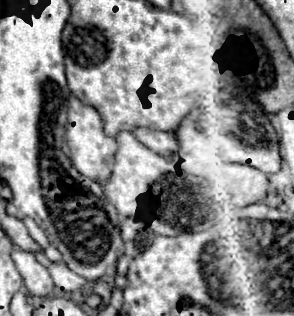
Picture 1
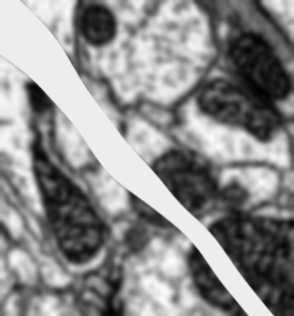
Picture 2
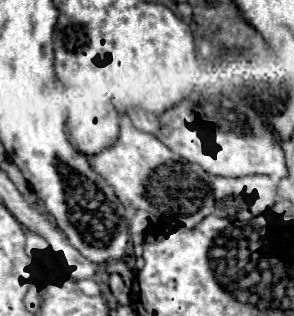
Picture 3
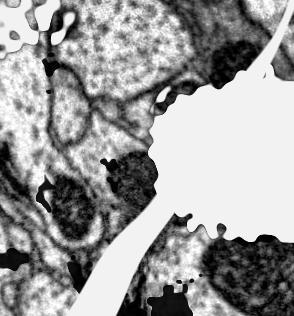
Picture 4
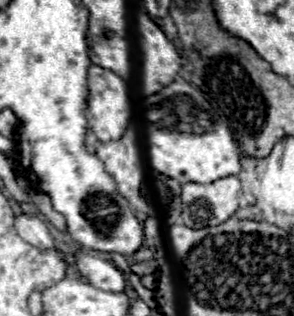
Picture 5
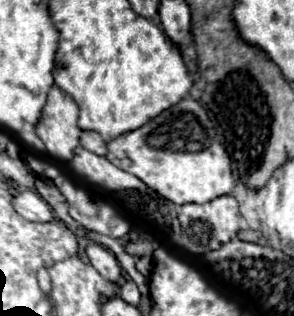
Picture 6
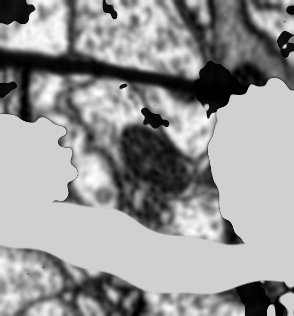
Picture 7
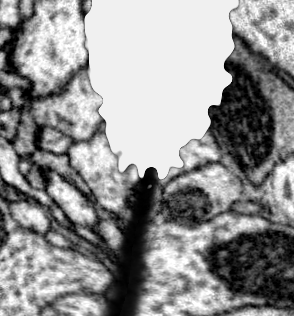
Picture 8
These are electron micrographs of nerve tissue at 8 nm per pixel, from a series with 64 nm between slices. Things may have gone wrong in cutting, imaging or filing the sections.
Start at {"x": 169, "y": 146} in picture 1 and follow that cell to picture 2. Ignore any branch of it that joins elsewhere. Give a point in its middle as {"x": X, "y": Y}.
{"x": 158, "y": 116}

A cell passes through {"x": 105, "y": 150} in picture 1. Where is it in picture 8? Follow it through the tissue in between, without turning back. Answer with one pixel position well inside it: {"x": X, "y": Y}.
{"x": 76, "y": 111}

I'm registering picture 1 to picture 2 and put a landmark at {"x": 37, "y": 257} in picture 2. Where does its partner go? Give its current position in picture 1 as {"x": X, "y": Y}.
{"x": 46, "y": 261}

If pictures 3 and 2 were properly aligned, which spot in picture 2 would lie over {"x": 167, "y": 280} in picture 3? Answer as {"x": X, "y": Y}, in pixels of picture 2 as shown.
{"x": 150, "y": 289}

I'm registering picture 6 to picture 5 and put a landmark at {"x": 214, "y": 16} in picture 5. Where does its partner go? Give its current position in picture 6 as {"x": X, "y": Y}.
{"x": 235, "y": 23}

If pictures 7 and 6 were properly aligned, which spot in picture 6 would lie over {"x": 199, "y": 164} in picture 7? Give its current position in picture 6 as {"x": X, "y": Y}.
{"x": 179, "y": 213}

